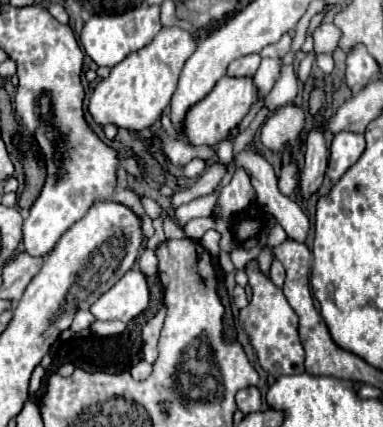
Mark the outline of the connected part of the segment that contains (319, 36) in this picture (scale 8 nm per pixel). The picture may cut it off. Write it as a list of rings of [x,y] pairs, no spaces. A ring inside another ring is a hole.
[[[321,22],[313,32],[315,52],[317,54],[323,54],[323,52],[333,54],[333,50],[339,46],[339,38],[341,38],[341,30],[333,22]]]

